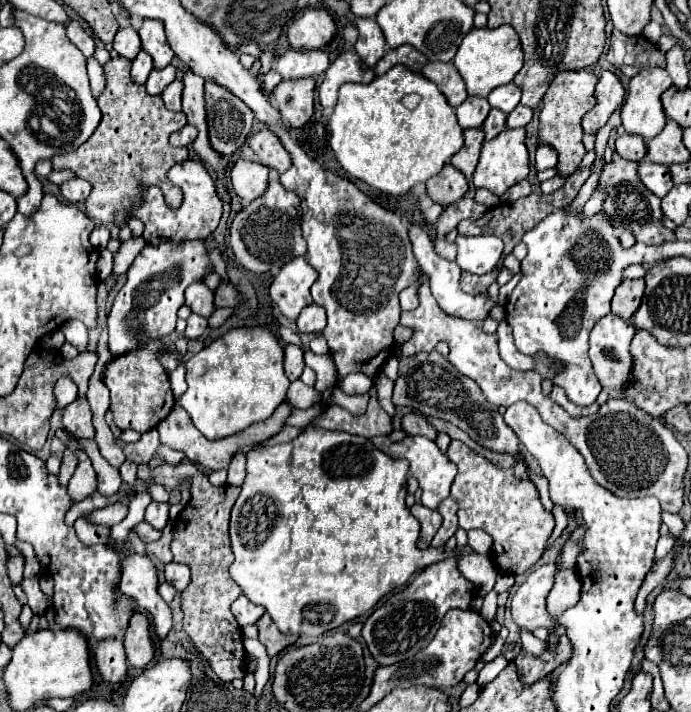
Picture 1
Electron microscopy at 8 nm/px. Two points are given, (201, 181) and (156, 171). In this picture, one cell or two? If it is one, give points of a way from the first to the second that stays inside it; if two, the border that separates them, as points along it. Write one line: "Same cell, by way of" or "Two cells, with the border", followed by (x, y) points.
Two cells, with the border (182, 205), (183, 191), (167, 178), (167, 174), (174, 165), (183, 163), (189, 158)

